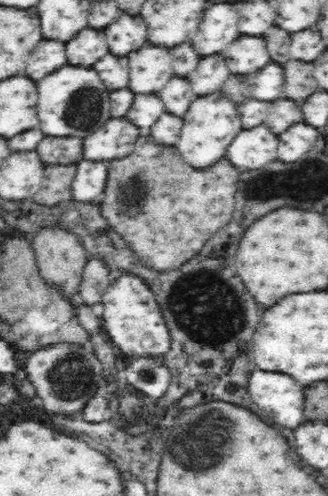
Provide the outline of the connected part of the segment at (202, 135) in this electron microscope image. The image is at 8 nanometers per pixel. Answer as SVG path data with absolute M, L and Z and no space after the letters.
M216 91L192 101L188 113L184 115L184 127L180 135L182 139L176 143L176 147L186 163L190 163L196 169L206 169L218 163L220 159L224 159L226 147L240 131L242 131L242 123L236 105L230 103L226 97L222 97L220 91Z

